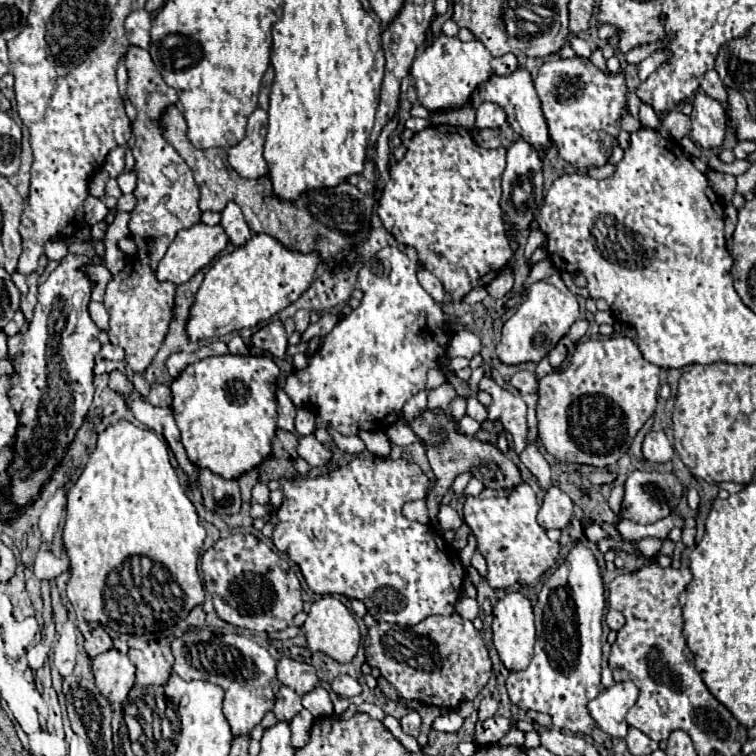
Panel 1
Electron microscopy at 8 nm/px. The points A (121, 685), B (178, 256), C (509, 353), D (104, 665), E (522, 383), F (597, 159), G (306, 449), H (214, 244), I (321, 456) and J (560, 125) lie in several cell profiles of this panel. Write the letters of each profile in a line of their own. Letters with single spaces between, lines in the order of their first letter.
A D
B H
C
E
F J
G I

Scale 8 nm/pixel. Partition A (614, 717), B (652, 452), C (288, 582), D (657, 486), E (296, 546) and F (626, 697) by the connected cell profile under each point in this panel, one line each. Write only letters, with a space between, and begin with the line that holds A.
A F
B
C
D
E

